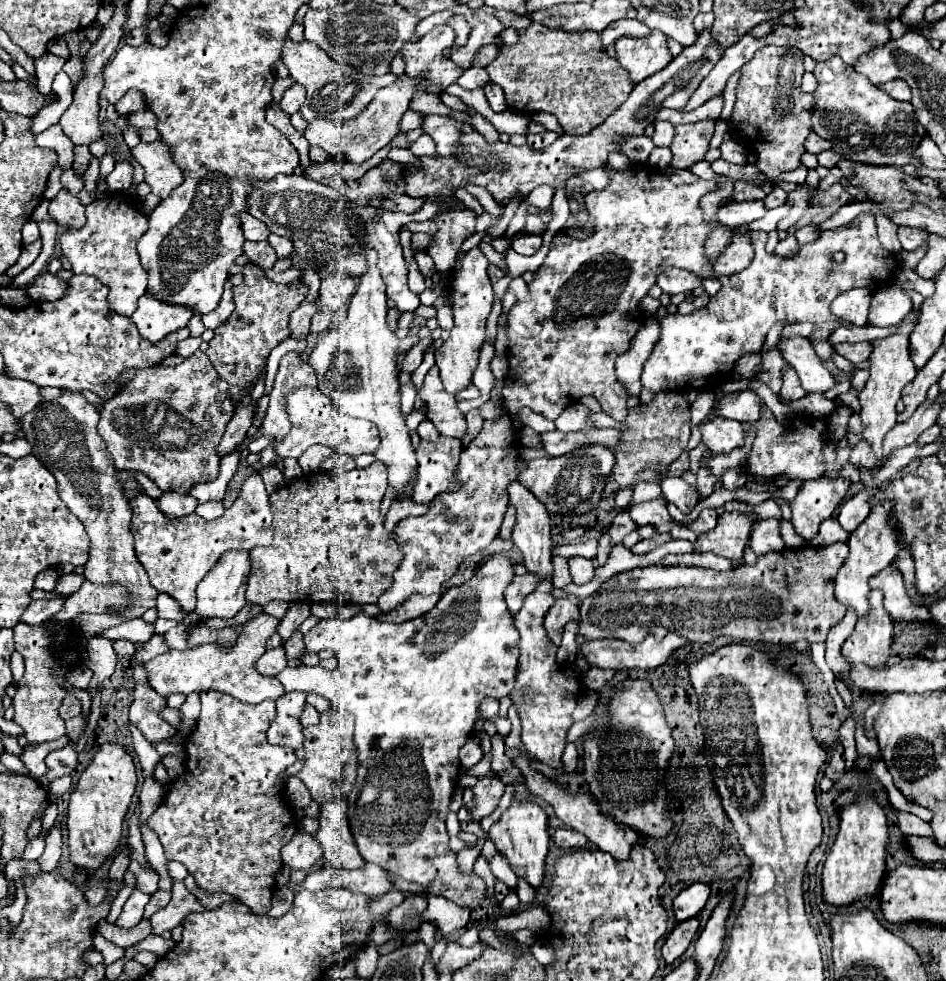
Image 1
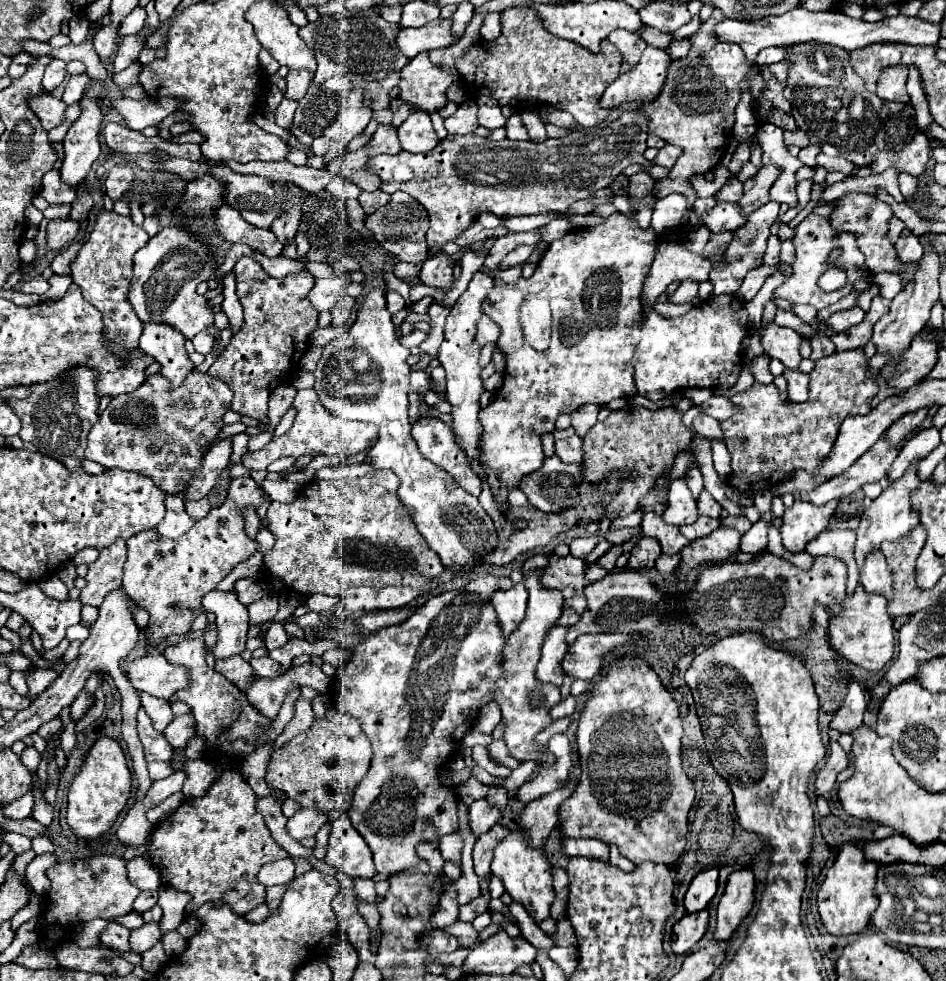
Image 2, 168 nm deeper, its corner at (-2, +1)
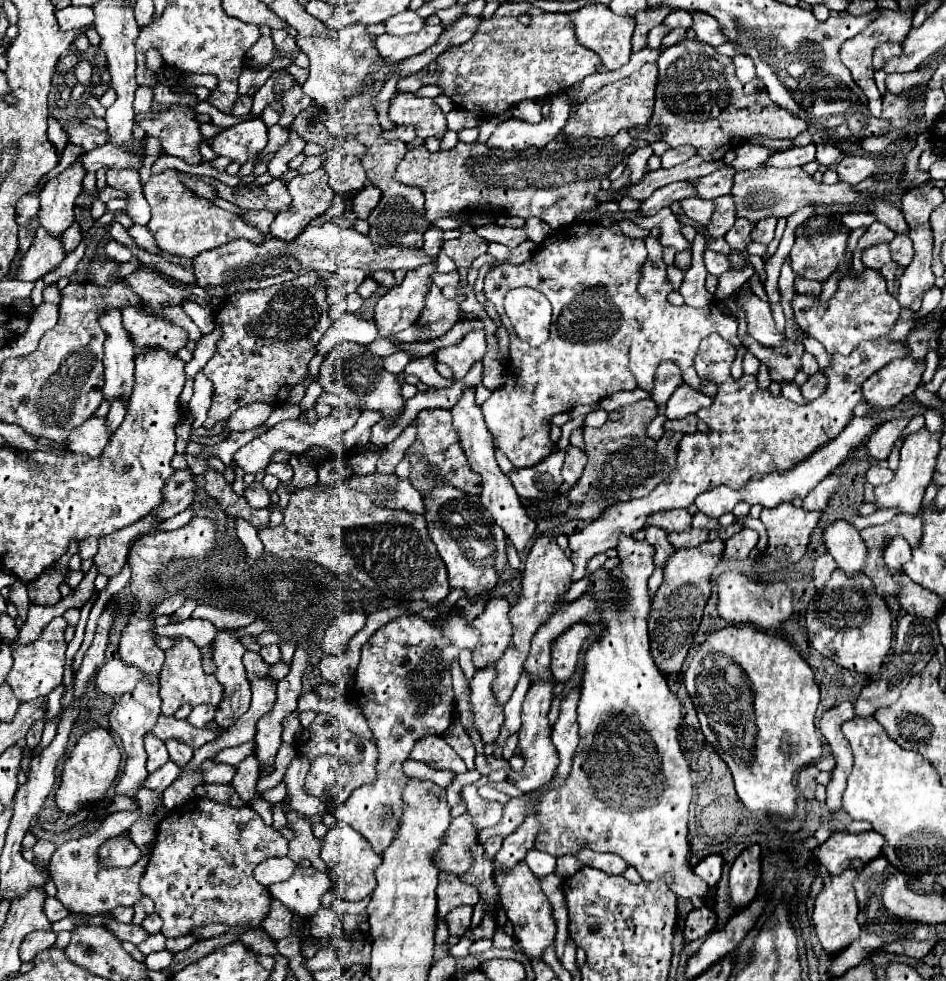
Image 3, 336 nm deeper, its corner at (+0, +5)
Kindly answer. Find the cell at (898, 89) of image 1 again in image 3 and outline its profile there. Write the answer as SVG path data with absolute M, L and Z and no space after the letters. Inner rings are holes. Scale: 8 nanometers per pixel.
M882 43L874 49L874 69L882 69L882 65L886 65L886 61L898 57L898 53L902 53L902 45L898 43Z

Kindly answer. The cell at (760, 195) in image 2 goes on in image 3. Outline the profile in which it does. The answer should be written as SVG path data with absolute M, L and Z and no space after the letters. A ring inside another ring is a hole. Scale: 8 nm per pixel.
M722 195L718 199L714 199L716 203L716 211L712 215L712 223L708 225L708 235L712 237L724 237L726 231L734 225L736 221L736 205L734 205L734 197L730 195Z

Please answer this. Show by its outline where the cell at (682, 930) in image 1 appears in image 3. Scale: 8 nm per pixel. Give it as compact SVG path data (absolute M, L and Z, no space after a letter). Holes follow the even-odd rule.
M702 905L698 909L692 909L686 917L686 927L682 931L684 935L684 941L690 943L690 941L696 941L700 937L706 937L716 925L716 915L710 907Z

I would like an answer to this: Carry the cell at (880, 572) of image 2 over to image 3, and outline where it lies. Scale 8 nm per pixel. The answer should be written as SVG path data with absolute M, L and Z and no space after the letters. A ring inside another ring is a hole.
M834 521L822 535L826 549L838 561L838 567L846 575L862 573L868 557L868 547L860 539L858 531L846 521Z

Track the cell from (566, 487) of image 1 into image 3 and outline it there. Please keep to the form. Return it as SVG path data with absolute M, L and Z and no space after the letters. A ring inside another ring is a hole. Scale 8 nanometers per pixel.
M554 451L538 465L524 467L524 469L512 469L510 481L516 487L516 493L522 499L552 501L554 493L558 493L558 489L562 489L560 485L564 483L560 475L562 459L564 459L564 453Z

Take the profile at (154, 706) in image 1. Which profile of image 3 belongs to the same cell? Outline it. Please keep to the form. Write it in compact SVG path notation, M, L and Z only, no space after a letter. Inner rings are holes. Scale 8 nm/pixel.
M146 733L144 747L148 753L148 773L154 773L156 769L160 769L168 761L166 745L164 745L164 741L158 741L158 737L154 737L152 733Z

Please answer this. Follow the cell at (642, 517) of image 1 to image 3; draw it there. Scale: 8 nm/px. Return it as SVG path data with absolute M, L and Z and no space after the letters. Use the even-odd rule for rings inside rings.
M646 527L646 541L650 545L654 545L654 549L656 549L656 553L654 553L654 565L656 567L664 567L666 557L670 553L674 553L674 545L670 545L666 531L662 531L658 527Z

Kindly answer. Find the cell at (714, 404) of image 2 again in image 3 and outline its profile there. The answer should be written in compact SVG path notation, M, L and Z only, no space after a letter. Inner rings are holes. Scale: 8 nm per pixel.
M680 385L672 397L666 403L666 417L668 419L682 419L690 413L696 413L698 409L708 409L712 405L712 397L698 393L696 389L690 389L688 385Z

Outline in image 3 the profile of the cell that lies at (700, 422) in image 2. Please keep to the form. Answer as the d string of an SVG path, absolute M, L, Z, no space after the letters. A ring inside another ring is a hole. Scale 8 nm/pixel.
M688 415L684 419L674 419L674 421L666 421L664 429L666 431L680 431L680 433L694 433L698 425L698 417L696 415Z

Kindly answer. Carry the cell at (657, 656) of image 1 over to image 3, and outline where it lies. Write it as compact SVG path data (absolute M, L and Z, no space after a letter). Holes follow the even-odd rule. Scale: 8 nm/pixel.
M576 623L570 631L552 643L552 673L556 681L568 681L576 673L578 653L594 629L586 623Z

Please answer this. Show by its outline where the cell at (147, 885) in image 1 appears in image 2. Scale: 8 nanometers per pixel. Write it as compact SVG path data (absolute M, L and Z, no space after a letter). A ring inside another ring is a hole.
M142 891L142 893L136 897L132 909L134 909L136 913L144 913L144 911L152 909L152 907L156 905L156 901L158 901L158 893L156 893L156 891Z

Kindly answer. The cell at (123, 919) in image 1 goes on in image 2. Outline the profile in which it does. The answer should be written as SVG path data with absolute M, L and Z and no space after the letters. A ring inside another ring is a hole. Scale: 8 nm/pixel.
M114 921L108 923L108 927L98 935L100 937L100 945L104 947L110 947L114 951L130 951L130 943L128 943L128 935L130 931Z

